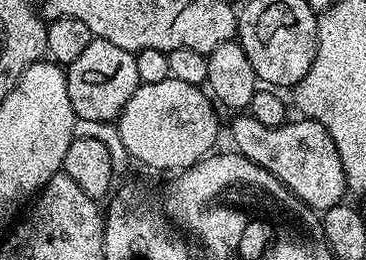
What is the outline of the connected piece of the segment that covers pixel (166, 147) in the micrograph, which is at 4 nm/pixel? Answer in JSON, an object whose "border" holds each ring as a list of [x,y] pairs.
{"border":[[[173,78],[149,84],[142,82],[120,115],[120,144],[138,163],[148,168],[192,168],[217,147],[220,120],[216,112],[217,105],[203,87]]]}

